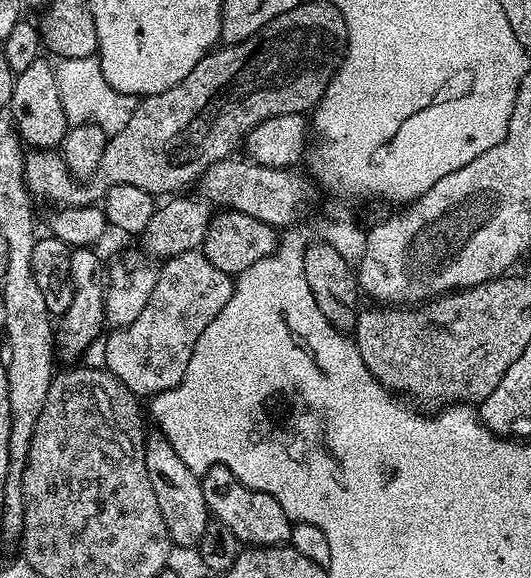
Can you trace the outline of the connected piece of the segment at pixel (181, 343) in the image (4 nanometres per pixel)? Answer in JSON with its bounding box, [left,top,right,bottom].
[103,250,234,397]

